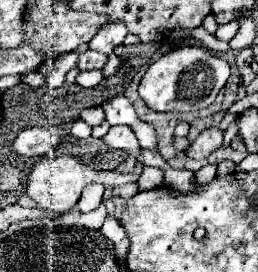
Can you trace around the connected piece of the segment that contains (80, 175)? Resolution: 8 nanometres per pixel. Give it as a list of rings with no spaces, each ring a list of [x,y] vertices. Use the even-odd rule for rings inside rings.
[[[45,156],[39,164],[33,166],[29,180],[27,180],[27,194],[39,204],[41,210],[49,210],[49,212],[67,212],[71,210],[79,198],[81,192],[87,184],[100,183],[105,187],[118,186],[126,183],[136,183],[140,169],[143,170],[144,165],[137,163],[133,172],[128,174],[118,174],[114,171],[97,171],[87,168],[85,164],[81,164],[77,158],[73,156]]]

